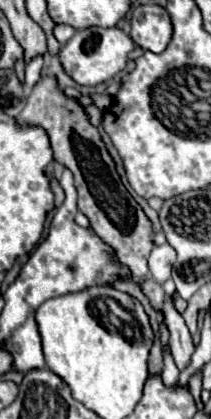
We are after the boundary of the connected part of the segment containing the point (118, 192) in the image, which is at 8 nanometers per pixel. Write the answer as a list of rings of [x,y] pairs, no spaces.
[[[41,76],[39,82],[29,92],[29,100],[19,116],[25,124],[41,124],[49,132],[51,148],[55,154],[55,160],[67,166],[75,176],[75,188],[79,192],[79,212],[83,212],[89,218],[91,230],[107,244],[111,246],[117,262],[127,270],[129,280],[137,282],[143,290],[143,294],[149,298],[155,312],[163,314],[163,326],[169,330],[169,348],[175,358],[175,364],[179,370],[183,370],[189,364],[189,358],[195,350],[189,328],[183,320],[183,316],[175,310],[173,300],[165,294],[161,284],[157,284],[147,268],[147,258],[153,248],[153,230],[151,222],[141,210],[141,206],[133,200],[133,196],[123,186],[119,174],[115,178],[115,162],[109,156],[99,130],[89,122],[85,108],[79,104],[79,100],[67,96],[55,76]]]

